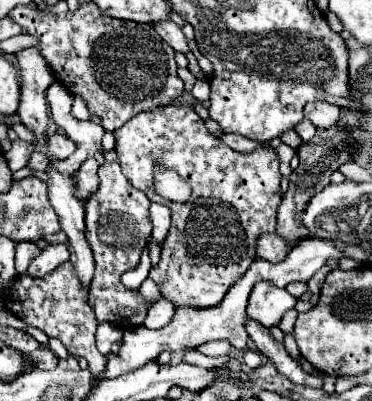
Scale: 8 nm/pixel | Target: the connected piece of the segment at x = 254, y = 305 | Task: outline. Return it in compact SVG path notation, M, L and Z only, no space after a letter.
M258 281L250 293L248 299L248 317L256 319L264 327L278 325L282 315L298 303L296 297L292 297L286 289L278 289L276 285L270 285L270 281Z

